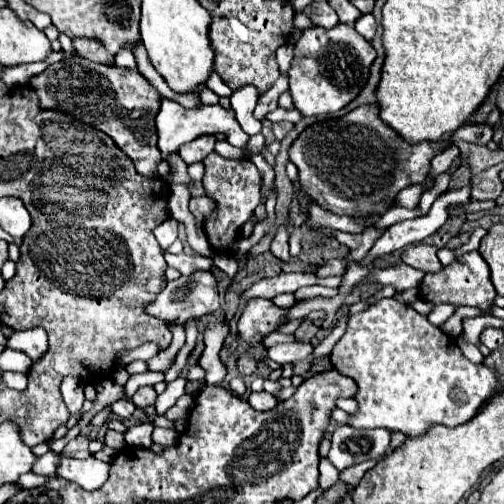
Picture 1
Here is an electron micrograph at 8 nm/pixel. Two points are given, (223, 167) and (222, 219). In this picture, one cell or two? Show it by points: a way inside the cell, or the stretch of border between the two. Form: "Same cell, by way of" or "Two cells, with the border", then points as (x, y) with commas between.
Same cell, by way of (225, 212)

